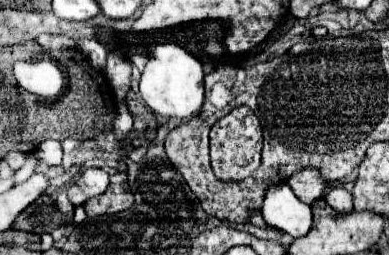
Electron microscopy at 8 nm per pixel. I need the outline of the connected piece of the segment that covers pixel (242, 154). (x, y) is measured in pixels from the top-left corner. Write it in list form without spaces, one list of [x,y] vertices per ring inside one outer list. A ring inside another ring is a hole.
[[[246,105],[232,109],[218,123],[214,123],[209,133],[210,161],[212,171],[220,181],[244,181],[260,167],[263,129],[254,111]]]

